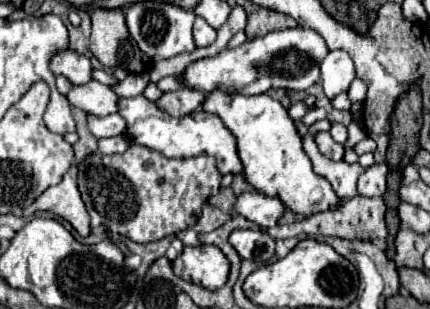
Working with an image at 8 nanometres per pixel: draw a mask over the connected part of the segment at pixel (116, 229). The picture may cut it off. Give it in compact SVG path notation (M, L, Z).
M131 144L123 154L89 154L79 164L79 192L93 222L103 222L113 234L127 236L139 244L155 242L193 226L199 220L203 204L219 192L219 184L221 174L215 166L215 158L211 156L201 154L193 158L167 158L151 148L137 144Z

